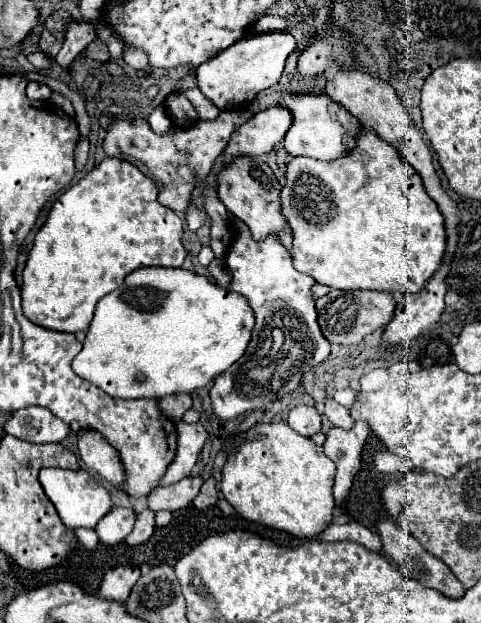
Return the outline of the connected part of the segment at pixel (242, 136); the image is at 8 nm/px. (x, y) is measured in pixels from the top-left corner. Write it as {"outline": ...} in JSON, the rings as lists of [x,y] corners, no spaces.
{"outline":[[[269,107],[255,113],[249,123],[243,123],[223,151],[223,165],[245,155],[265,155],[281,145],[287,129],[291,127],[291,115],[283,107]]]}

